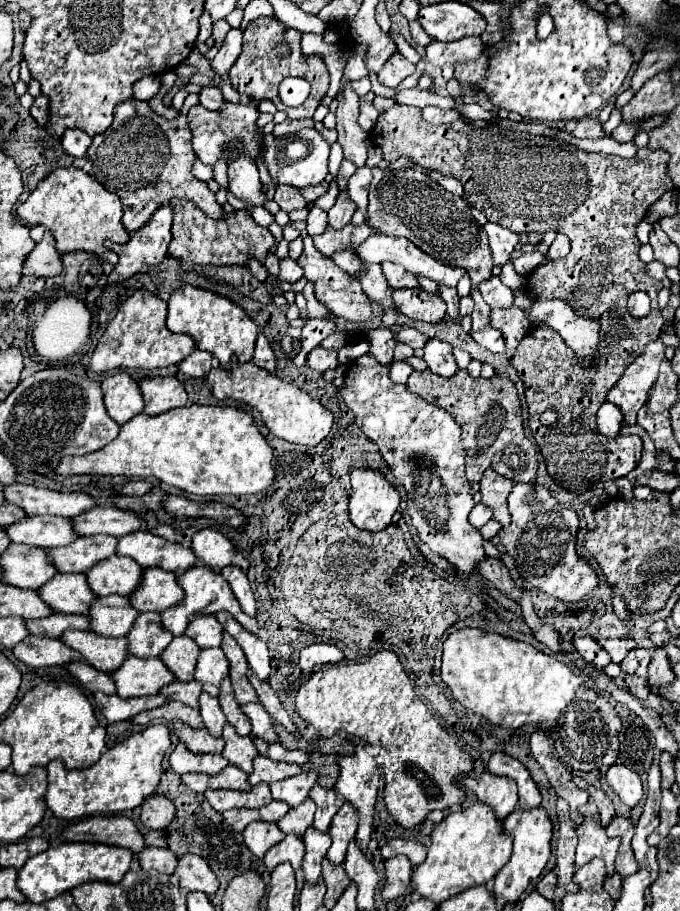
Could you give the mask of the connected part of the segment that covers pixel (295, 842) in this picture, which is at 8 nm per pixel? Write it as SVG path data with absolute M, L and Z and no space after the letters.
M287 834L281 844L277 844L275 848L271 848L265 854L263 862L265 862L265 866L267 866L269 872L273 872L283 862L289 862L297 870L297 868L301 868L303 856L305 856L305 844L303 844L303 840L297 838L295 834Z

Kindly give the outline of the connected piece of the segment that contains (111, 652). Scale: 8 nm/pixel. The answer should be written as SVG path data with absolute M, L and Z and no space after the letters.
M67 630L61 640L77 650L89 664L103 672L115 672L127 658L127 638L107 638L95 632Z

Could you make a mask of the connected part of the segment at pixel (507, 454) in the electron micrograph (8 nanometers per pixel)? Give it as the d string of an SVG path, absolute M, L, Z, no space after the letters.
M431 370L413 372L407 382L407 390L419 394L427 402L445 408L461 426L463 446L467 450L467 478L479 482L487 468L515 482L531 482L537 472L537 450L527 440L521 418L521 404L517 388L511 378L493 374L491 380L473 378L467 370L457 370L451 380L435 376Z

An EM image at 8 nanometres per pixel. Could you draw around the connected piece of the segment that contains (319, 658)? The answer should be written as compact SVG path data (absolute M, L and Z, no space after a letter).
M311 644L301 650L299 666L301 670L313 670L323 664L337 664L343 660L343 652L331 644Z

